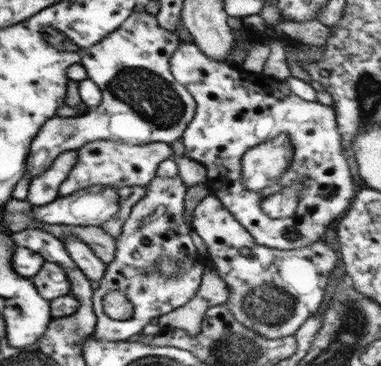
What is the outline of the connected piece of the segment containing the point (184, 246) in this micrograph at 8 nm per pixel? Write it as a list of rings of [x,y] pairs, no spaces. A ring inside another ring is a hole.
[[[179,175],[174,178],[155,176],[146,188],[146,196],[133,206],[121,226],[121,232],[115,238],[115,258],[107,265],[104,277],[99,281],[99,288],[93,292],[92,308],[97,317],[93,338],[96,340],[128,341],[130,338],[142,337],[142,329],[150,320],[184,307],[194,298],[204,276],[204,258],[192,241],[192,230],[184,217],[184,198],[187,191],[184,181]],[[166,257],[180,263],[178,276],[166,278],[160,274],[158,263]],[[112,290],[122,292],[132,303],[132,320],[112,320],[103,313],[102,299]]]

